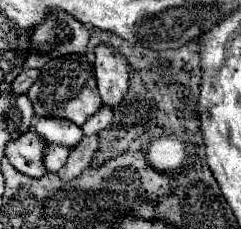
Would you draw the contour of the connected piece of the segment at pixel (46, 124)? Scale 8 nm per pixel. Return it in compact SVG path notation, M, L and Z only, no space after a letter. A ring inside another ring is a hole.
M38 119L36 121L36 131L48 139L50 143L58 143L58 145L66 145L66 147L74 147L78 145L78 139L84 137L82 129L66 119Z

